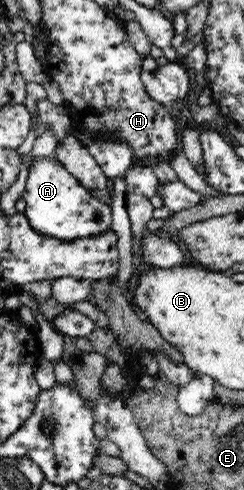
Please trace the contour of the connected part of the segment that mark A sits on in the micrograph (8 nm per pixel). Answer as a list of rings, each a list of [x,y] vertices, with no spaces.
[[[36,157],[28,169],[25,186],[23,198],[26,202],[26,211],[24,215],[34,230],[62,240],[95,236],[111,230],[111,207],[94,198],[87,187],[83,187],[58,160]]]

